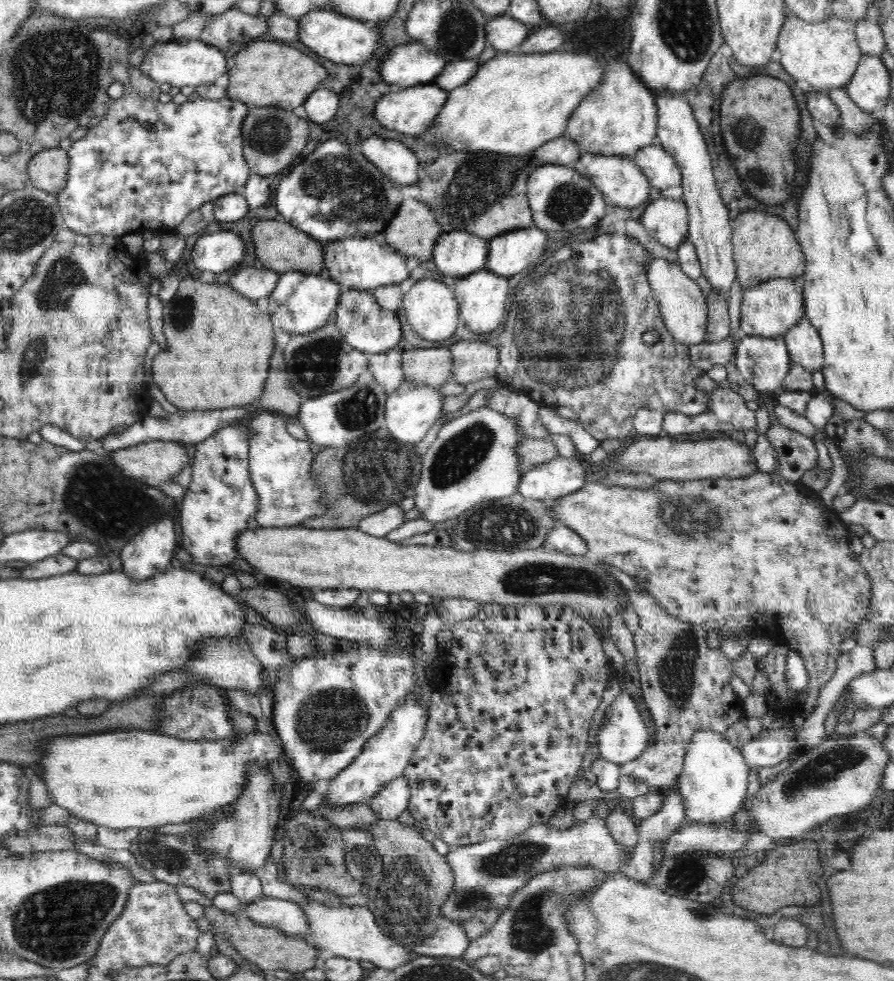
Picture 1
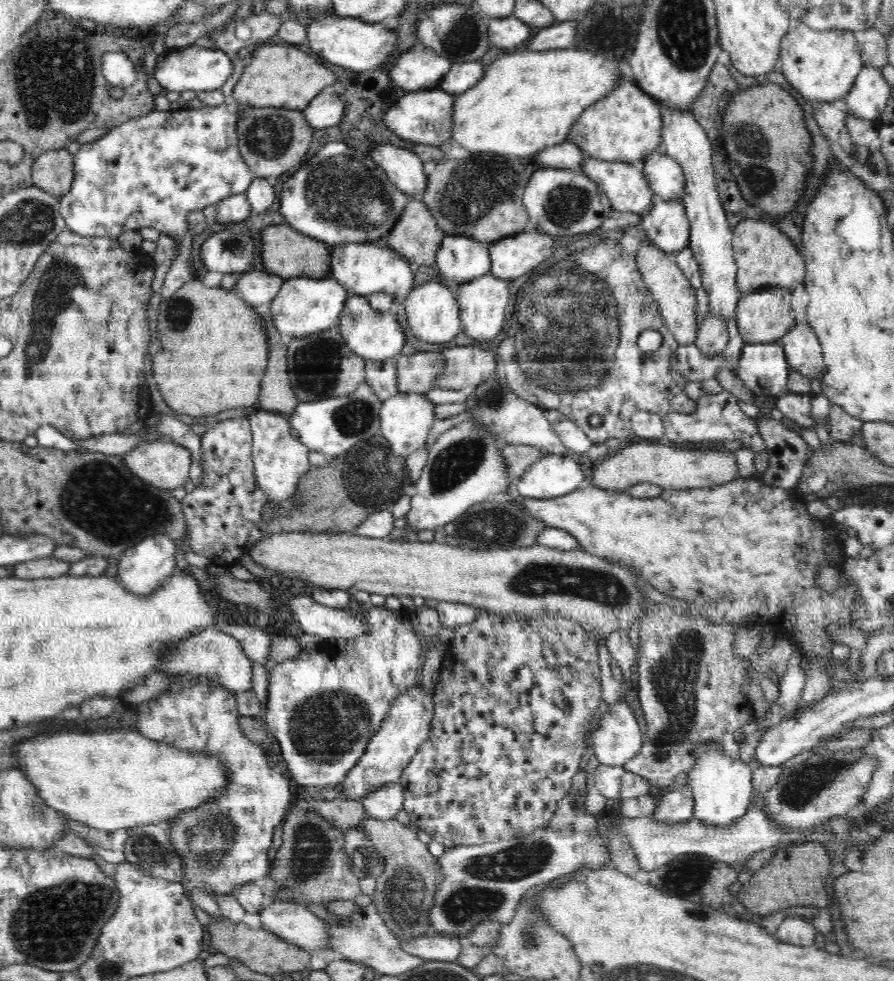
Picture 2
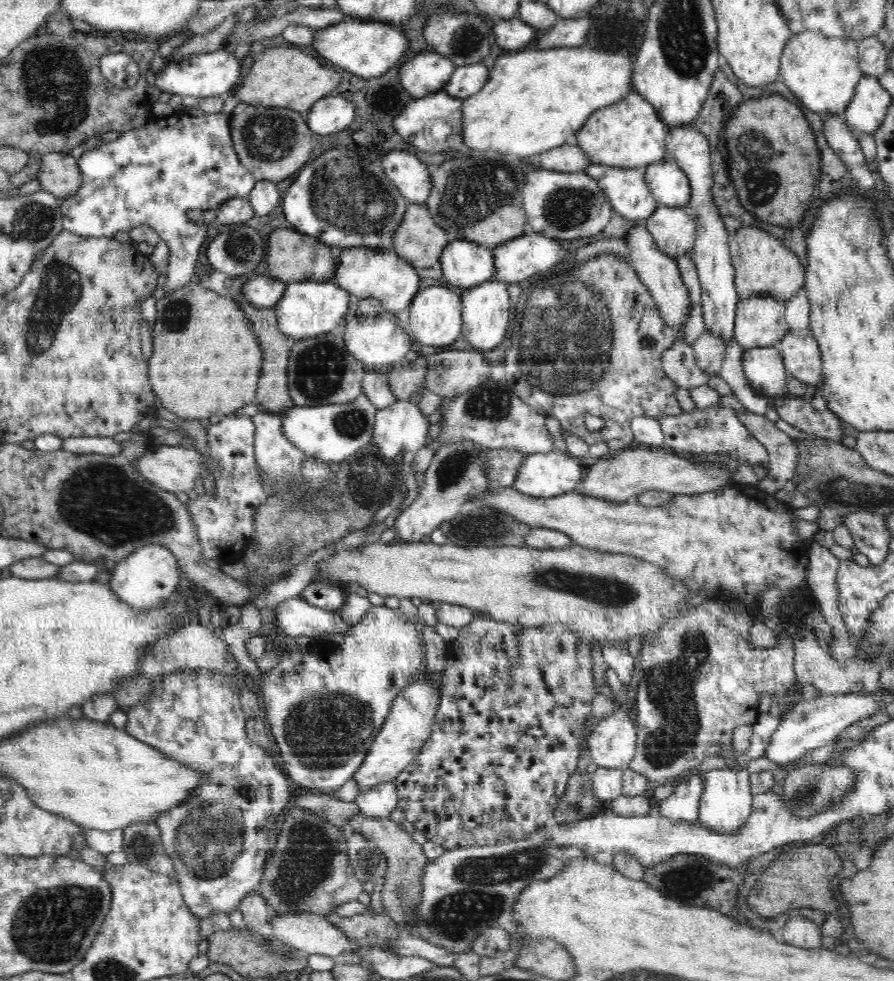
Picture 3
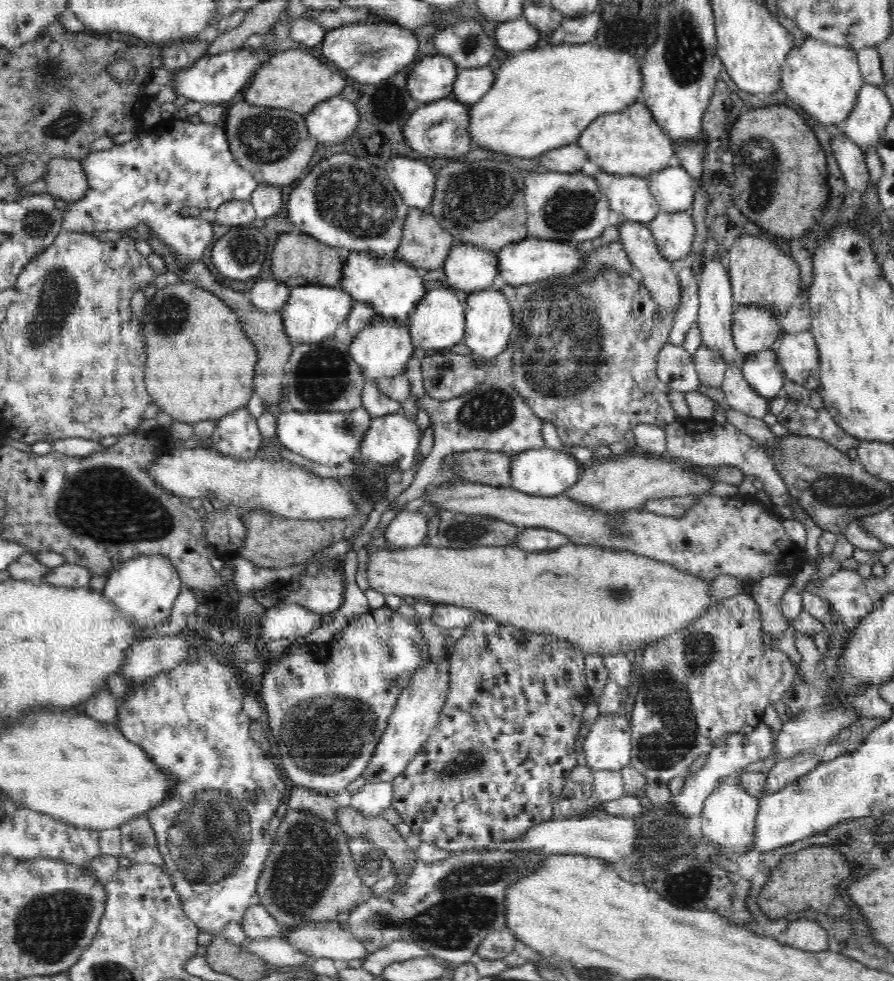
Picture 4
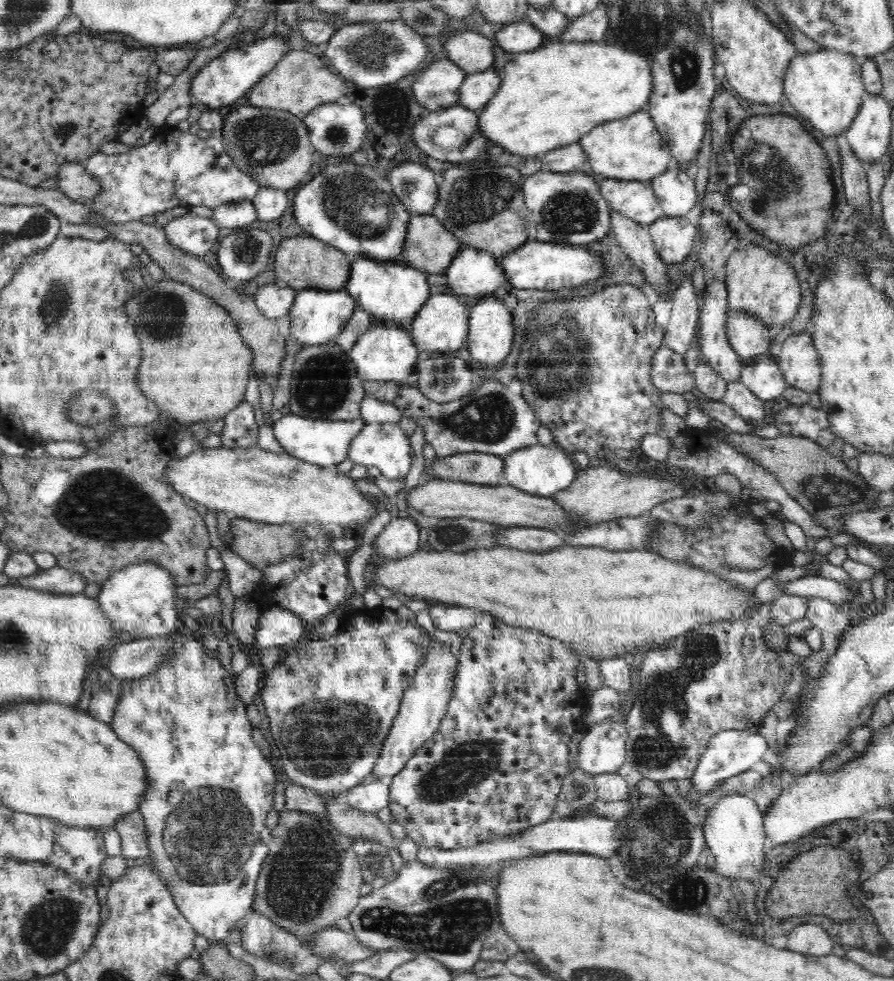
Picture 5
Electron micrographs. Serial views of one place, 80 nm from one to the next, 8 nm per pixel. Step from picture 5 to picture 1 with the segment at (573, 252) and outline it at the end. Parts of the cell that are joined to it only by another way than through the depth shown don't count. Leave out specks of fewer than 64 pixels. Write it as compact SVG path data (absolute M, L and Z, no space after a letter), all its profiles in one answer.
M528 227L492 236L487 242L487 269L507 278L528 272L546 252L548 234Z

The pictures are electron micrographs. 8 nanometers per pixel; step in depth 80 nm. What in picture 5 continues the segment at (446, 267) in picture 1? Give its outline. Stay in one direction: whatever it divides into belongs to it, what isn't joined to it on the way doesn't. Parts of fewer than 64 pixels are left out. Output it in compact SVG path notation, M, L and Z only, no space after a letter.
M463 247L445 272L456 295L483 297L496 292L507 280L497 257L474 247Z

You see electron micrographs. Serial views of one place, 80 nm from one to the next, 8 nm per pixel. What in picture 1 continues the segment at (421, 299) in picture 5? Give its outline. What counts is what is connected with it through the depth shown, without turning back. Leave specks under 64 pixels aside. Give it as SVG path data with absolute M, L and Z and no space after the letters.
M384 232L373 236L355 235L323 244L323 270L328 278L342 286L342 290L373 290L386 284L406 282L410 270L406 267L406 257L386 242Z

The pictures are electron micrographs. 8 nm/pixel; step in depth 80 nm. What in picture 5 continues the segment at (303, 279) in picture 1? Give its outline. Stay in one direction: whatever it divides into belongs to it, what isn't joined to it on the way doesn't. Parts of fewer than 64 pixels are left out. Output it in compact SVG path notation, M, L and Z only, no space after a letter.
M308 287L296 292L290 308L290 333L292 342L303 345L322 345L333 341L344 330L354 314L355 300L346 290L322 290Z

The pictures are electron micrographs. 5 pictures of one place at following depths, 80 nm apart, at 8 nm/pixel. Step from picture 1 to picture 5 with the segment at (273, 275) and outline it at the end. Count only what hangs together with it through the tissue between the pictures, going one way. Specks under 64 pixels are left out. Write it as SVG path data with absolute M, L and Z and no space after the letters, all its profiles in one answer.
M275 282L264 286L264 288L261 286L253 298L264 316L277 320L282 316L288 316L290 308L294 304L295 294L295 289Z

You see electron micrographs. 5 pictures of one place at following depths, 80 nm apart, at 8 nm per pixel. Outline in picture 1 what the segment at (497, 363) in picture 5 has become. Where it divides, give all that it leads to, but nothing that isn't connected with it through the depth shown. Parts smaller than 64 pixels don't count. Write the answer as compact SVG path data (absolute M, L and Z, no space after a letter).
M484 268L458 279L454 285L455 299L458 303L459 318L466 324L468 330L482 335L490 334L500 326L500 322L504 320L504 308L510 293L508 292L510 284L506 278Z

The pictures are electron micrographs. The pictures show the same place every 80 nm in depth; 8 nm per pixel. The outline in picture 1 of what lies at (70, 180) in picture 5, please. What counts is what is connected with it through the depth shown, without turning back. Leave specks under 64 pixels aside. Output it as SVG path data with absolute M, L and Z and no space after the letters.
M60 147L39 151L28 162L31 186L58 194L66 186L67 153Z

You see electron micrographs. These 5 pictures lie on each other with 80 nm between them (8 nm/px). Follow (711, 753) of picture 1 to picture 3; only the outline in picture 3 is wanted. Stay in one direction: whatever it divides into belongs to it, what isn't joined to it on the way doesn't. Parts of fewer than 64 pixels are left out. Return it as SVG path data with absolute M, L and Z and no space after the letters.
M737 765L734 768L713 769L700 775L702 777L702 796L698 808L697 821L708 830L716 830L720 834L730 835L746 822L752 810L753 794L749 784L746 768Z

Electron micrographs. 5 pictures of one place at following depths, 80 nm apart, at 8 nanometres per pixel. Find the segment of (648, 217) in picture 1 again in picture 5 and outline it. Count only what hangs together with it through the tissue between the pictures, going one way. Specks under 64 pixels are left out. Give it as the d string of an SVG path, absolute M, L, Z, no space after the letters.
M664 216L649 226L649 233L651 234L654 248L660 255L660 258L665 263L671 265L681 264L690 256L694 246L694 240L700 234L699 230L686 219L686 216Z

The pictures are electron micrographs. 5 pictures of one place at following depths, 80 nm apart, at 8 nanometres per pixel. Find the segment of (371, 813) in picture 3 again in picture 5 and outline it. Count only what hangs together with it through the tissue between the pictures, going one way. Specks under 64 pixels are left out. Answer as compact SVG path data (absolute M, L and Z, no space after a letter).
M377 781L359 784L344 792L348 798L348 805L362 812L377 813L389 803L388 781Z

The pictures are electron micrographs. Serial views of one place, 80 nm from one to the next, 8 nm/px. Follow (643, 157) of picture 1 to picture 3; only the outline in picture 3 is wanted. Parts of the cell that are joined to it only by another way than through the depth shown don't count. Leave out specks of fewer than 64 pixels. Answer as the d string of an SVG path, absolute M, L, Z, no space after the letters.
M672 158L646 166L645 179L659 205L688 205L691 190L688 177Z

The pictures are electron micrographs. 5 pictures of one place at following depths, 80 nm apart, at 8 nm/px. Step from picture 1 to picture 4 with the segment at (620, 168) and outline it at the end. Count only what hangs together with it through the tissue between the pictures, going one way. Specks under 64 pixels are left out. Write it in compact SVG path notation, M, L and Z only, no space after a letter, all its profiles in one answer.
M600 170L593 177L598 181L602 194L606 195L610 208L624 220L648 224L654 221L655 216L660 213L661 208L654 195L650 192L648 179L636 174L620 175Z

